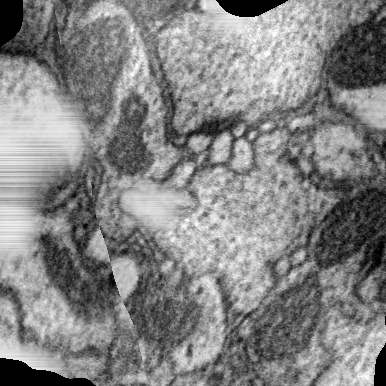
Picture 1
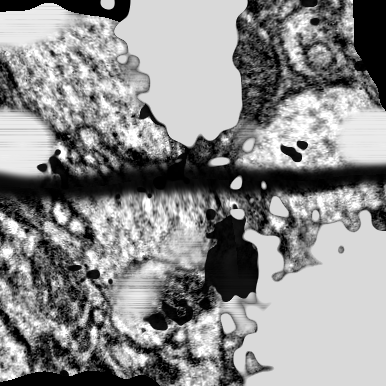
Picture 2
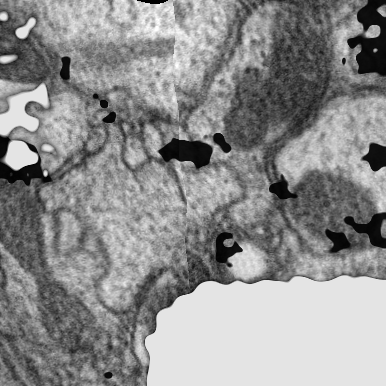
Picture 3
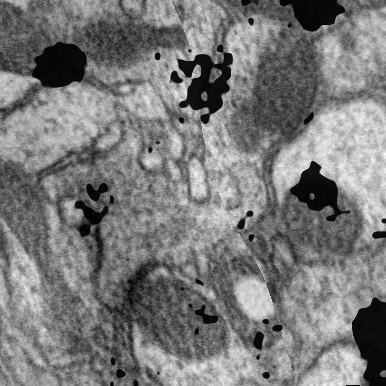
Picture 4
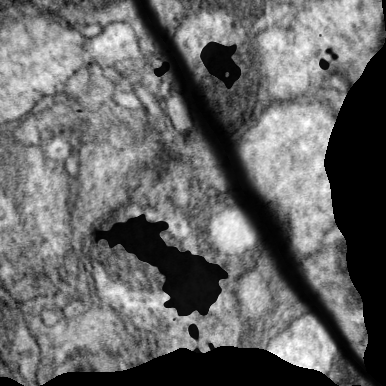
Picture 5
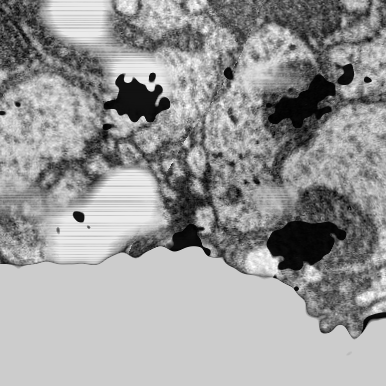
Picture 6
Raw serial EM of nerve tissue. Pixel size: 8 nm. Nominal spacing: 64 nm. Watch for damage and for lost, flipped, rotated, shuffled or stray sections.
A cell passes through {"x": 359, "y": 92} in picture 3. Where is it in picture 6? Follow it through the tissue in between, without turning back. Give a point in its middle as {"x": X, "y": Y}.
{"x": 362, "y": 179}

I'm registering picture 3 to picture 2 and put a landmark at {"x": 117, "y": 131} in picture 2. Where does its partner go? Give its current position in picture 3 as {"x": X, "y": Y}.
{"x": 144, "y": 94}

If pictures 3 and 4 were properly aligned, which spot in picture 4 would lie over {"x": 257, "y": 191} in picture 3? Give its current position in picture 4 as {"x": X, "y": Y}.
{"x": 253, "y": 197}

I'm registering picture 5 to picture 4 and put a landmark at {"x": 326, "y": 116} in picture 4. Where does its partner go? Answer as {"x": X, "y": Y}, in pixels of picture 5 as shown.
{"x": 270, "y": 118}

